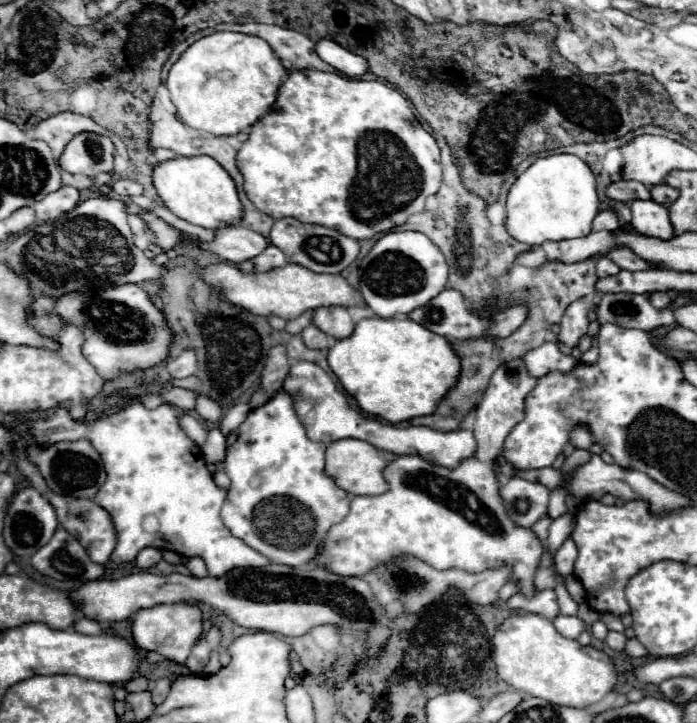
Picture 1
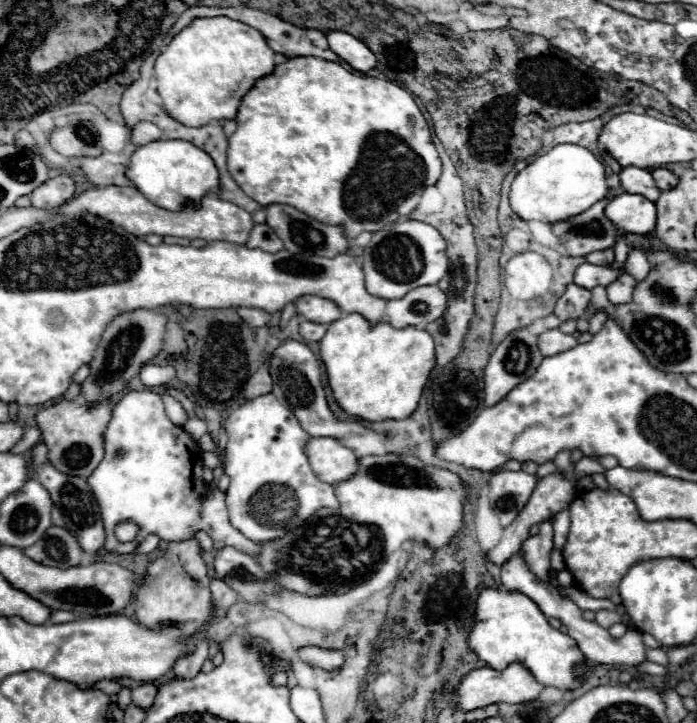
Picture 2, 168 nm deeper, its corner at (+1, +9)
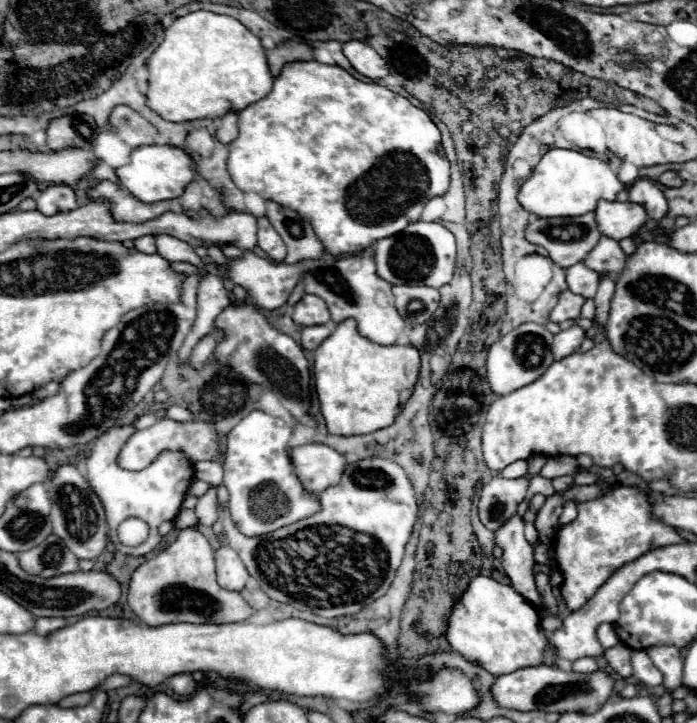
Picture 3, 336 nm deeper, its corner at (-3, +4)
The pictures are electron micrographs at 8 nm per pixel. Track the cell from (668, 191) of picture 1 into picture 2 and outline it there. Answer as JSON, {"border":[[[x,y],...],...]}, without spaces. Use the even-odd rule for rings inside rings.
{"border":[[[654,169],[652,177],[654,177],[658,189],[662,189],[662,191],[674,189],[678,185],[678,177],[672,171],[668,171],[668,169]]]}

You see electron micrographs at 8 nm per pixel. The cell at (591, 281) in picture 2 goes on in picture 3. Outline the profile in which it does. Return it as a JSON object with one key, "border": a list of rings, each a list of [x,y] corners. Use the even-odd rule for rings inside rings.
{"border":[[[574,264],[566,268],[566,282],[568,282],[570,292],[580,294],[584,298],[594,298],[596,288],[600,284],[600,274],[586,268],[584,264]]]}

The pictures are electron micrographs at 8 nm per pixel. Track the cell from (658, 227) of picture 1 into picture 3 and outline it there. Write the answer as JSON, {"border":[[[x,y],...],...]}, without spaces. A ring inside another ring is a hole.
{"border":[[[618,200],[598,202],[594,216],[598,222],[598,230],[602,230],[604,236],[614,240],[634,236],[648,220],[646,210],[642,206],[634,202],[618,202]]]}

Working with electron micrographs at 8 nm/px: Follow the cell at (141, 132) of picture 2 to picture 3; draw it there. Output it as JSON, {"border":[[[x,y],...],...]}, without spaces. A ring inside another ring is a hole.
{"border":[[[116,106],[112,110],[108,118],[108,130],[112,130],[132,148],[154,144],[154,136],[158,134],[158,130],[146,118],[128,106]]]}

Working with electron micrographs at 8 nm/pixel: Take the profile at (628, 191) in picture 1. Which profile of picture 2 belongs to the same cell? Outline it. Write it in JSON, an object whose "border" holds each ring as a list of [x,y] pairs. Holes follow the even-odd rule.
{"border":[[[624,167],[620,173],[620,185],[626,193],[638,193],[644,195],[650,201],[656,201],[660,197],[660,189],[654,185],[652,173],[638,167]]]}

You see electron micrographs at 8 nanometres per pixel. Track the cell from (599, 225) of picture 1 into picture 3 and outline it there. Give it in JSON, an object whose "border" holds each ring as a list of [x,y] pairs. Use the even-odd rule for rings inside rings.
{"border":[[[592,212],[582,214],[582,216],[574,216],[574,218],[538,218],[538,216],[532,216],[528,226],[526,226],[524,236],[528,242],[546,248],[548,256],[554,260],[554,264],[558,264],[562,268],[568,268],[576,262],[582,262],[586,258],[586,254],[602,238]]]}

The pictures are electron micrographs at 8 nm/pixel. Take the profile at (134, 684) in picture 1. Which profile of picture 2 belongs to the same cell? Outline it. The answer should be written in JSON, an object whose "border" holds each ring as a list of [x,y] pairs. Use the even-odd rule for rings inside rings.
{"border":[[[102,679],[102,681],[98,681],[94,687],[96,687],[96,689],[100,689],[100,691],[104,691],[104,693],[108,693],[108,695],[118,693],[118,691],[122,689],[120,681],[116,681],[116,679]]]}

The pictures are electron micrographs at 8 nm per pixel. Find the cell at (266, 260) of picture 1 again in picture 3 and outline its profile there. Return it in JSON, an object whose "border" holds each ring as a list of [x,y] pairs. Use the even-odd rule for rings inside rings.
{"border":[[[258,218],[258,246],[276,262],[282,262],[286,256],[286,246],[268,218]]]}

